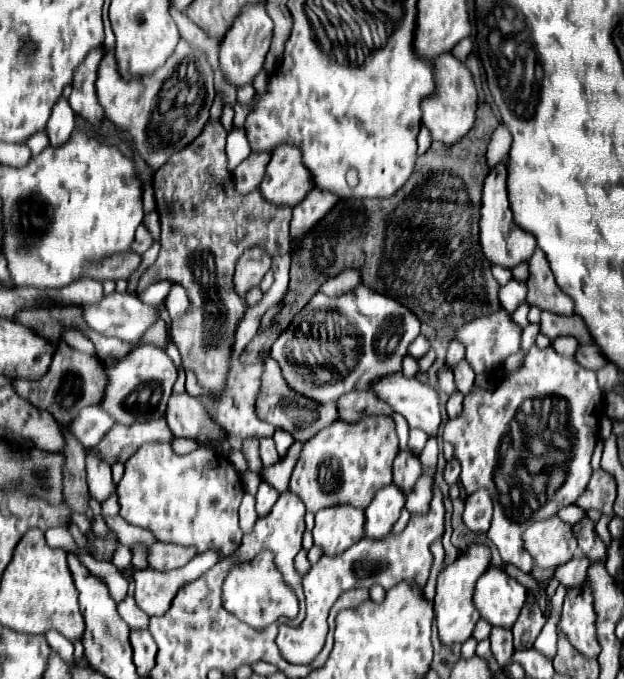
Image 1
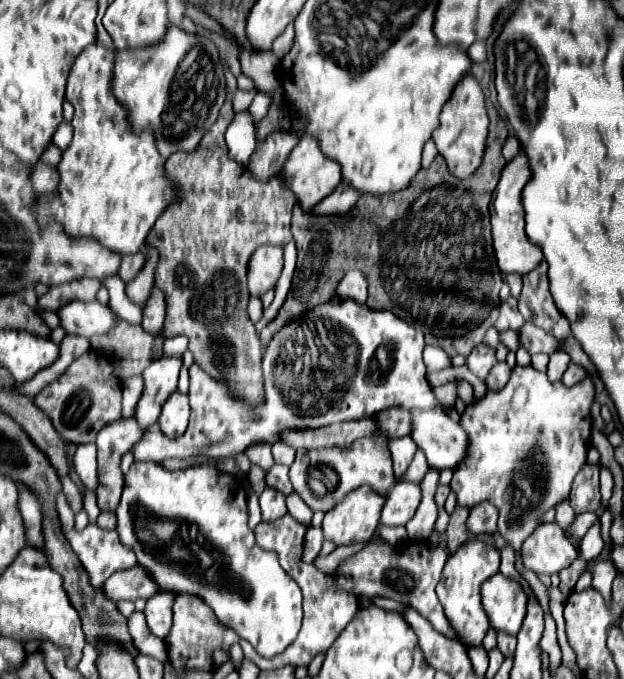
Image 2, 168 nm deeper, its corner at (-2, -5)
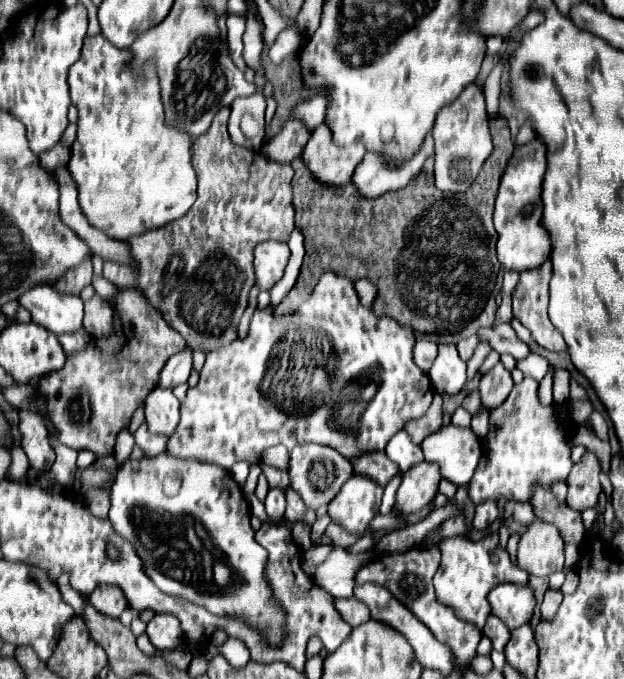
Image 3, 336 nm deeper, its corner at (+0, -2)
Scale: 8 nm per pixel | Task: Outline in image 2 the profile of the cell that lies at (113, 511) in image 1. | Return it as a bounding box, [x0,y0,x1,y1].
[96,419,144,511]

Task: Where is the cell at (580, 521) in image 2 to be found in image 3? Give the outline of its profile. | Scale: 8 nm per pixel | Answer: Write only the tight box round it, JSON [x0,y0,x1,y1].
[530,488,584,570]

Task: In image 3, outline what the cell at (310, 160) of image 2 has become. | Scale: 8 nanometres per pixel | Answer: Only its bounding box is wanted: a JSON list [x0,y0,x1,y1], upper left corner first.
[300,124,366,186]

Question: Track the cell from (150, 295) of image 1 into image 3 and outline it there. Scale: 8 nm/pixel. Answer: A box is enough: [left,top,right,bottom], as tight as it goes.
[92,276,120,298]

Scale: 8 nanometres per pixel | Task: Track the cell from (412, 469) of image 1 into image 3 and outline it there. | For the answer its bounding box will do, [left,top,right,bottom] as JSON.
[386,430,424,472]

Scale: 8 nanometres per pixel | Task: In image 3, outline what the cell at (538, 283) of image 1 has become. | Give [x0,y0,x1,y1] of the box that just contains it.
[512,260,566,352]

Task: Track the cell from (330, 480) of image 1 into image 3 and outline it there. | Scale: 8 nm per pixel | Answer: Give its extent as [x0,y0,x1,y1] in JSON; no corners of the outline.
[290,452,352,510]

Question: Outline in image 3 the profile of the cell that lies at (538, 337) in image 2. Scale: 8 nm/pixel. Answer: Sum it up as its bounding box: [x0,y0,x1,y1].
[480,324,530,360]

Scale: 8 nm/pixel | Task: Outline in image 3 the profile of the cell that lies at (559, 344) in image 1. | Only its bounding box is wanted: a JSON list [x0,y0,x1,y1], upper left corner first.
[538,366,554,404]

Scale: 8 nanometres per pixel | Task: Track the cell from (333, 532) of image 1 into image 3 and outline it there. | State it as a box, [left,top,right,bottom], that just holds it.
[328,474,382,534]

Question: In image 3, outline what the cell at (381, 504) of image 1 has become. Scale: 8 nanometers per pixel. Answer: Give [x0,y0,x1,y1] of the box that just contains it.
[394,462,438,516]

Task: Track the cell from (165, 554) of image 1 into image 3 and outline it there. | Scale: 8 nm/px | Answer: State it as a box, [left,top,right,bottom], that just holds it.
[88,584,128,618]

